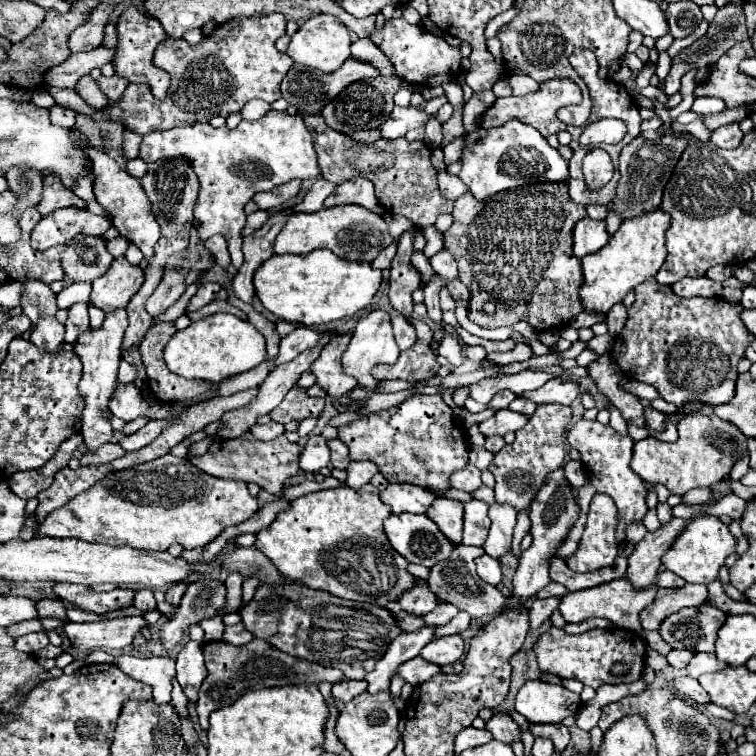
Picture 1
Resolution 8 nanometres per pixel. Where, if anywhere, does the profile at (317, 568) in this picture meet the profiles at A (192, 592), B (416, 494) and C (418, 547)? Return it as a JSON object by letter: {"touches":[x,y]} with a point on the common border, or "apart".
{"A":"apart","B":{"touches":[385,503]},"C":{"touches":[390,541]}}

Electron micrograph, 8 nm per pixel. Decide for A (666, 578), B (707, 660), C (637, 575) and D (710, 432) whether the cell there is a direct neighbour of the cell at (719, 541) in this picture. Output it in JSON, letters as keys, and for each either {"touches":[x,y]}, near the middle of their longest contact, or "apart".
{"A":{"touches":[675,573]},"B":"apart","C":{"touches":[672,544]},"D":"apart"}

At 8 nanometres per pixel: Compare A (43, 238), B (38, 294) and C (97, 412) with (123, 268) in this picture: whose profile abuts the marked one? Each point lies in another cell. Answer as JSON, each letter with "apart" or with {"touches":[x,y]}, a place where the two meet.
{"A":"apart","B":"apart","C":{"touches":[115,310]}}

